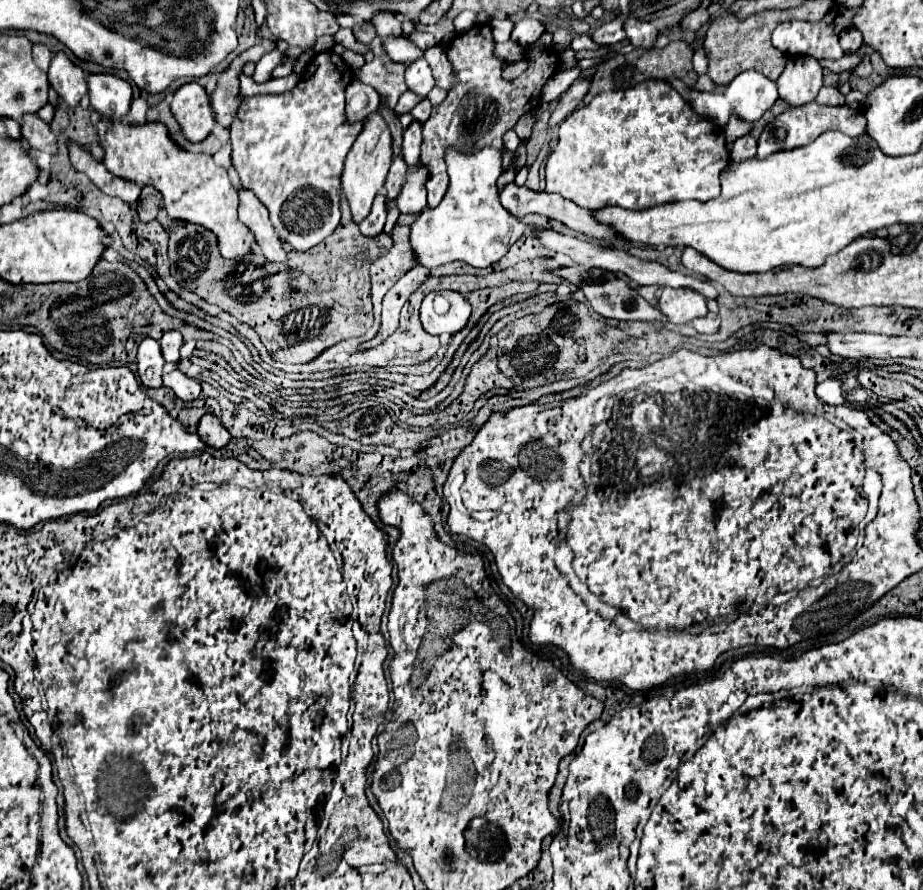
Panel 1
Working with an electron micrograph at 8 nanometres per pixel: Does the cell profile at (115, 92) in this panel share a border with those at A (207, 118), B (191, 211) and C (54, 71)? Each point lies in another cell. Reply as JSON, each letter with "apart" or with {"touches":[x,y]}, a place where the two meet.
{"A":"apart","B":{"touches":[105,117]},"C":{"touches":[86,83]}}

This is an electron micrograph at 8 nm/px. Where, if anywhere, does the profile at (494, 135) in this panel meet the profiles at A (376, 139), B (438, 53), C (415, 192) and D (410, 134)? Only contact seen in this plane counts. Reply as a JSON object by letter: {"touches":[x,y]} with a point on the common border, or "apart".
{"A":"apart","B":{"touches":[453,68]},"C":{"touches":[426,181]},"D":{"touches":[421,141]}}

